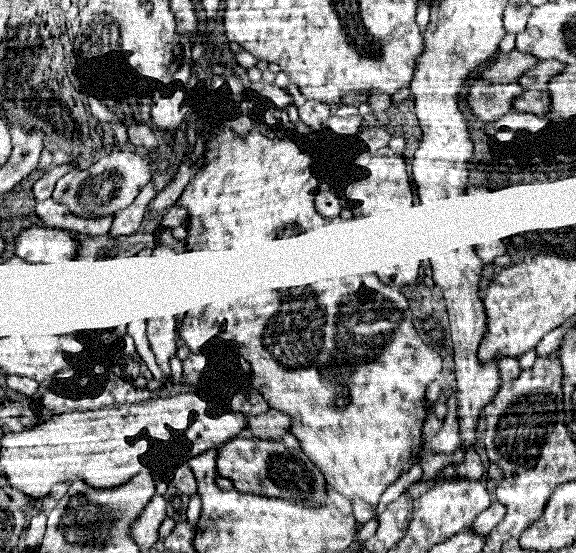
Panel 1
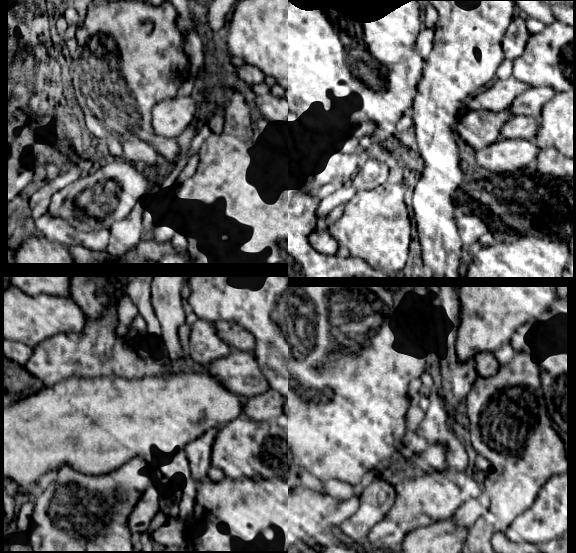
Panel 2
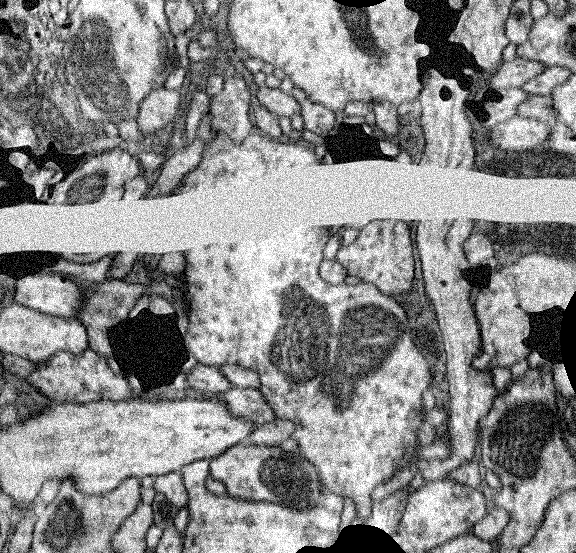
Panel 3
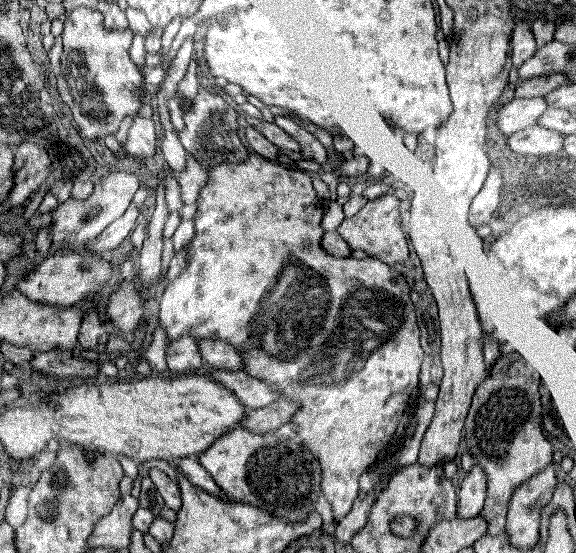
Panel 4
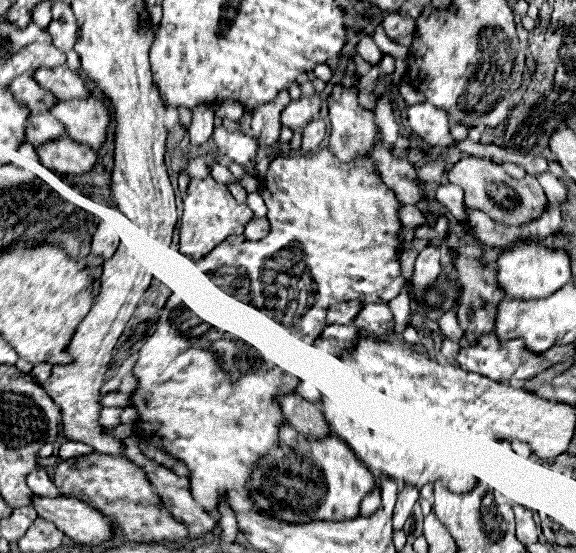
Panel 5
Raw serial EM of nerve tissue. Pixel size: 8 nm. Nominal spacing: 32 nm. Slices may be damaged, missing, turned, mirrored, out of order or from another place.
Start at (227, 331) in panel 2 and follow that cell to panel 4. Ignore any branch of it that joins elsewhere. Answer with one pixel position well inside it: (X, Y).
(216, 354)

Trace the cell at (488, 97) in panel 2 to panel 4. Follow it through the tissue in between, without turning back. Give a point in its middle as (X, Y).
(538, 86)

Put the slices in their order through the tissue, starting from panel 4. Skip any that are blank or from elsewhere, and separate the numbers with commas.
4, 5, 3, 1, 2

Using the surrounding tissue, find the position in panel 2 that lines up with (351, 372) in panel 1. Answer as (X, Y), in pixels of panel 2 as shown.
(340, 368)

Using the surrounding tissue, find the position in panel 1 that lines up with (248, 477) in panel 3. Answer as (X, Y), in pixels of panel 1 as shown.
(256, 473)

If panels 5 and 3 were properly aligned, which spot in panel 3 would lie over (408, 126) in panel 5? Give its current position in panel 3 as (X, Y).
(175, 113)

